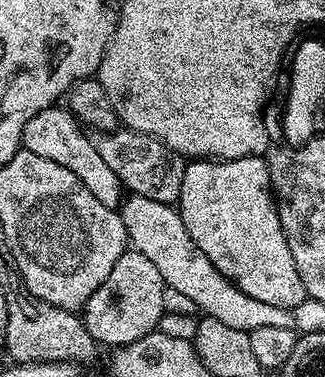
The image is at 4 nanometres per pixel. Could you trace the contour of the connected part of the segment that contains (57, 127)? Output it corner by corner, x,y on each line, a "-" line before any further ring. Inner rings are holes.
56,104
37,112
25,124
22,149
37,152
37,156
45,156
45,160
61,164
61,168
69,168
69,172
73,172
73,176
77,176
77,180
81,180
81,184
85,184
85,188
89,188
89,192
93,192
101,204
115,208
122,203
125,191
117,176
113,176
113,168
101,160
101,152
97,152
88,131
62,105

